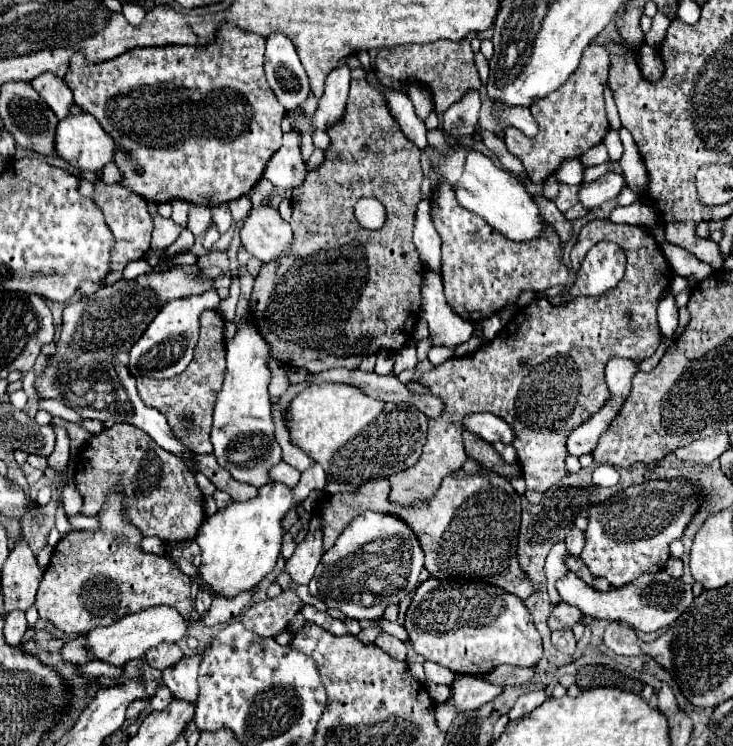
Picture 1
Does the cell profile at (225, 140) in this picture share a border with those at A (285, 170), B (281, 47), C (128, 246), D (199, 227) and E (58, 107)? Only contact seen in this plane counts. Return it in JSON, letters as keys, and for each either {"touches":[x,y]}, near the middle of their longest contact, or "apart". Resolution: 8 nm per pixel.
{"A":{"touches":[272,155]},"B":{"touches":[266,78]},"C":{"touches":[133,192]},"D":{"touches":[200,205]},"E":{"touches":[70,90]}}

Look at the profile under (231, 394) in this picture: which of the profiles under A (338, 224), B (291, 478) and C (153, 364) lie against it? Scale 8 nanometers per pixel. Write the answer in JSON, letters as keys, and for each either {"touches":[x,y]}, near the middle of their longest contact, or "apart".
{"A":{"touches":[261,334]},"B":{"touches":[271,468]},"C":"apart"}

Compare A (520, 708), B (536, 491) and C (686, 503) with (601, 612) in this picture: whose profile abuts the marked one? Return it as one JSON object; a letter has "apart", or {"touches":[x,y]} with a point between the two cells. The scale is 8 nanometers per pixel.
{"A":"apart","B":"apart","C":{"touches":[637,577]}}

